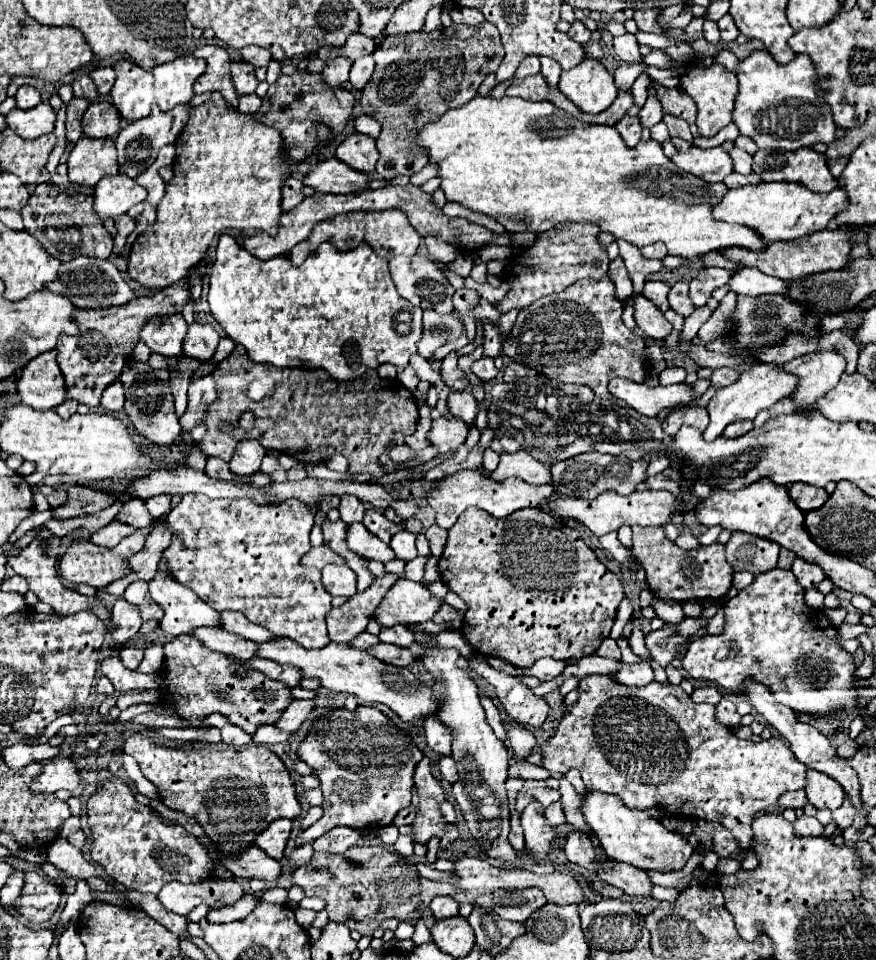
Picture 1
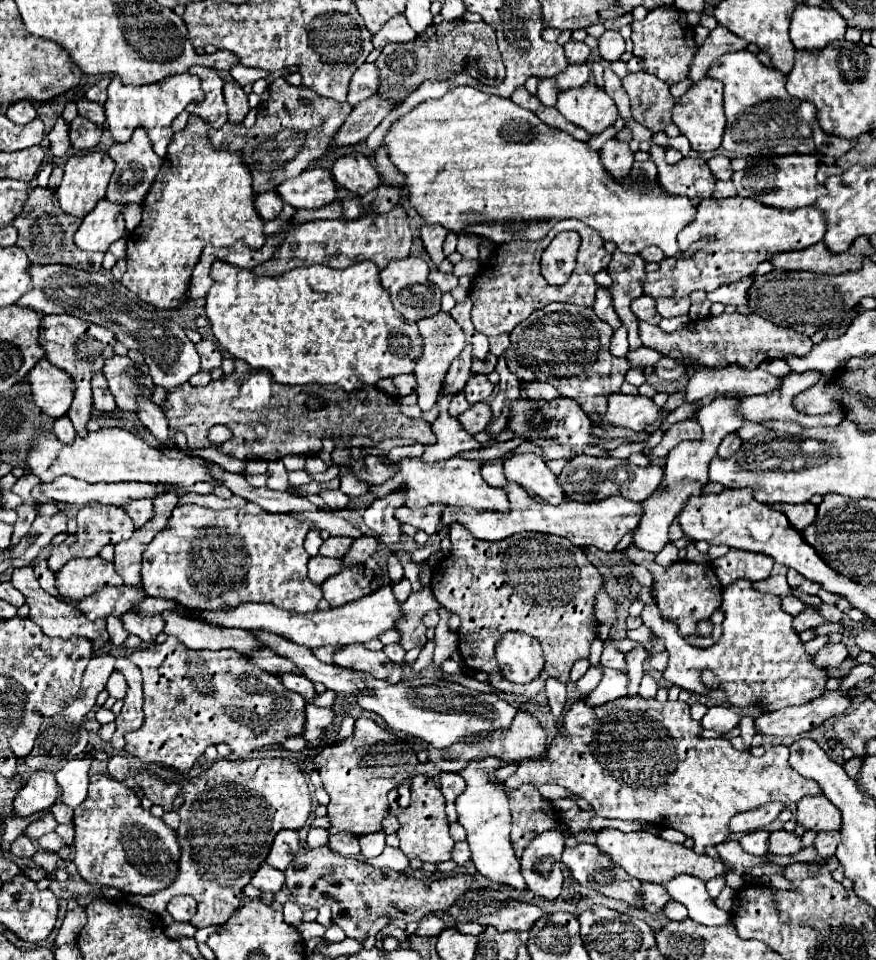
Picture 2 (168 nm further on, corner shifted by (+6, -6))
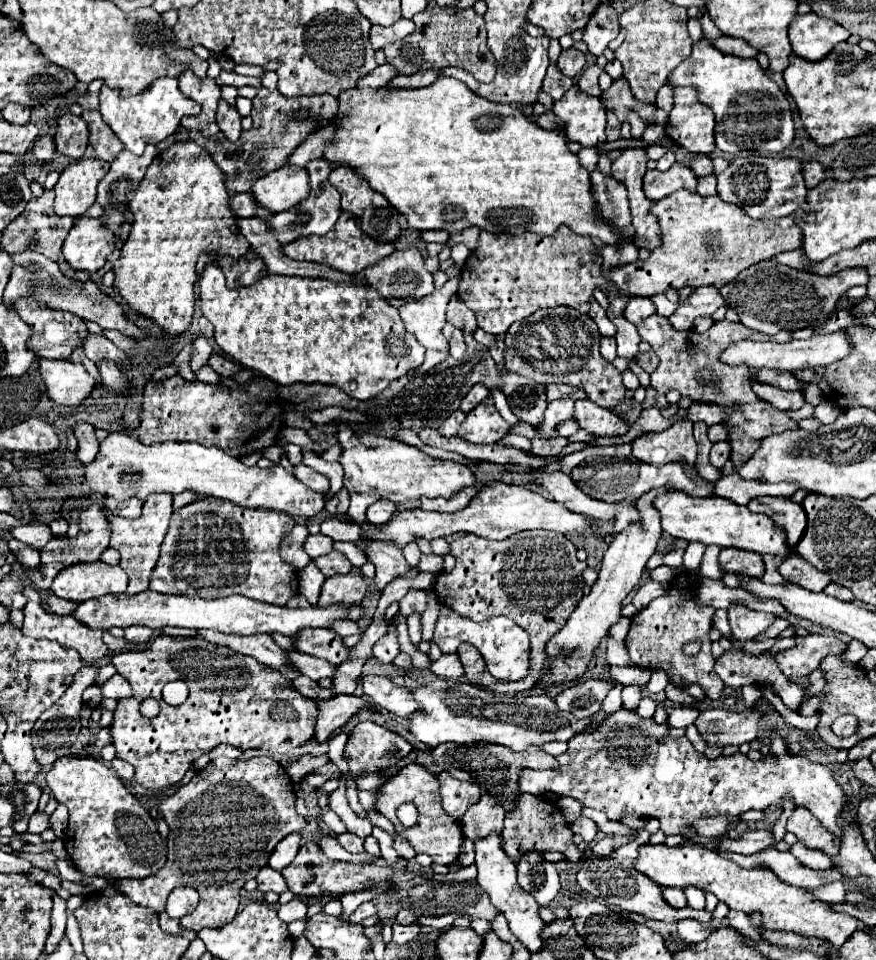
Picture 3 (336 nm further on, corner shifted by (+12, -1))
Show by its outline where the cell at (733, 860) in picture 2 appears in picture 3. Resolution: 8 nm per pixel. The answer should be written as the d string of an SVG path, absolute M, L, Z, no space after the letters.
M769 846L767 850L753 854L753 856L741 856L741 854L729 854L721 852L723 858L729 858L737 862L743 868L755 868L755 866L767 866L771 868L785 884L799 886L805 890L815 890L823 884L841 880L843 876L837 870L809 870L797 862L797 858L791 852L779 852L777 848Z

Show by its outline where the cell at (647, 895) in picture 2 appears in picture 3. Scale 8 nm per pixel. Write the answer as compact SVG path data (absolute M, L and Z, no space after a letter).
M663 888L663 898L673 906L673 908L683 908L687 906L685 892L679 888Z

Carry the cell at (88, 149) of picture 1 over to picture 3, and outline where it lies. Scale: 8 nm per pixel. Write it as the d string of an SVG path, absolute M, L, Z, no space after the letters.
M97 158L77 160L61 172L55 184L55 214L79 218L97 196L97 184L107 174L109 164Z

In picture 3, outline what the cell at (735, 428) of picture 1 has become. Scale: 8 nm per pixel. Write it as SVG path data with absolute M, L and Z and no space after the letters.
M727 442L713 444L713 448L711 448L711 464L715 468L723 468L727 464L727 460L729 460L729 452L731 452L731 448L729 448Z

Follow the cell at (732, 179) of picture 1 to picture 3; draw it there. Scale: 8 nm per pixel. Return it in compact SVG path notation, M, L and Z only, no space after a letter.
M715 174L703 176L703 178L699 178L697 182L699 182L699 184L697 184L697 194L701 194L701 196L715 196L715 194L717 194L717 190L715 190L715 186L717 186Z

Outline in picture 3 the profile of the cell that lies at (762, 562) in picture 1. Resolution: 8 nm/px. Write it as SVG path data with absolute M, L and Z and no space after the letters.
M723 548L719 554L719 566L723 572L733 574L749 574L753 578L761 578L765 574L765 564L761 554L737 548Z

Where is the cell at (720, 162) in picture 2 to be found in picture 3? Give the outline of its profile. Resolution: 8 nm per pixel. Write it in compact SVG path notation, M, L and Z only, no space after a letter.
M703 154L695 156L695 158L691 160L689 168L691 168L691 170L697 174L697 176L707 176L707 174L711 174L711 172L713 172L711 158L709 158L709 156L703 156Z

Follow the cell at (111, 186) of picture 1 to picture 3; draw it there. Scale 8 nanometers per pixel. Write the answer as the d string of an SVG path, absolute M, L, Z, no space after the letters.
M79 218L63 242L63 256L73 270L97 272L113 252L113 232L99 218Z

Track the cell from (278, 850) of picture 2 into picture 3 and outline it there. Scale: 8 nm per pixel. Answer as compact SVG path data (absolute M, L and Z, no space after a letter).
M289 834L287 838L283 838L283 840L277 844L275 852L273 852L271 858L269 858L269 866L271 866L273 870L283 870L287 864L293 862L299 846L301 846L301 834Z

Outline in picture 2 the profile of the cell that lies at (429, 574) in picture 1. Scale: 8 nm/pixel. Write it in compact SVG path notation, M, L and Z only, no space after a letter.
M421 585L421 589L413 591L409 599L403 603L403 621L399 621L397 629L401 631L399 643L405 651L413 649L417 643L427 641L427 627L423 623L423 617L433 609L439 609L439 603L437 599L433 599L429 585Z

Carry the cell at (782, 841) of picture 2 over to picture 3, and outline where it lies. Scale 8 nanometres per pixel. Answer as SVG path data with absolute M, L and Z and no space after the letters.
M753 830L753 832L745 832L737 840L729 838L727 834L721 836L717 850L749 856L749 854L757 854L757 852L769 848L769 846L773 846L773 834L767 832L767 830Z

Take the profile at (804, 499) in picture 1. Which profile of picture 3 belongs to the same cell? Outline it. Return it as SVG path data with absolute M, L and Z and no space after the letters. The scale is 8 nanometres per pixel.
M761 496L761 498L753 498L747 508L751 512L765 512L775 526L779 526L785 532L787 538L787 546L791 546L791 550L797 546L797 542L803 536L805 524L807 524L807 516L805 510L791 502L791 498L773 498L773 496Z

